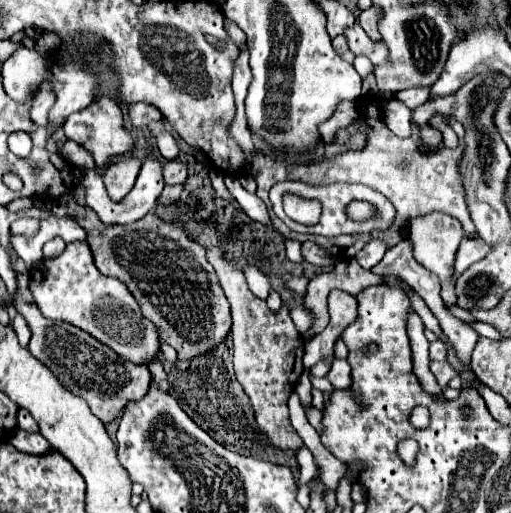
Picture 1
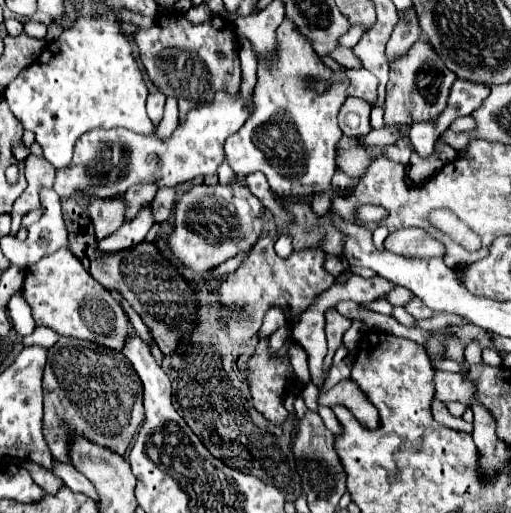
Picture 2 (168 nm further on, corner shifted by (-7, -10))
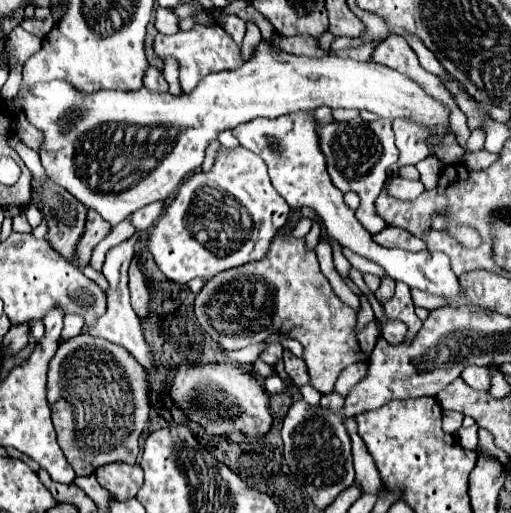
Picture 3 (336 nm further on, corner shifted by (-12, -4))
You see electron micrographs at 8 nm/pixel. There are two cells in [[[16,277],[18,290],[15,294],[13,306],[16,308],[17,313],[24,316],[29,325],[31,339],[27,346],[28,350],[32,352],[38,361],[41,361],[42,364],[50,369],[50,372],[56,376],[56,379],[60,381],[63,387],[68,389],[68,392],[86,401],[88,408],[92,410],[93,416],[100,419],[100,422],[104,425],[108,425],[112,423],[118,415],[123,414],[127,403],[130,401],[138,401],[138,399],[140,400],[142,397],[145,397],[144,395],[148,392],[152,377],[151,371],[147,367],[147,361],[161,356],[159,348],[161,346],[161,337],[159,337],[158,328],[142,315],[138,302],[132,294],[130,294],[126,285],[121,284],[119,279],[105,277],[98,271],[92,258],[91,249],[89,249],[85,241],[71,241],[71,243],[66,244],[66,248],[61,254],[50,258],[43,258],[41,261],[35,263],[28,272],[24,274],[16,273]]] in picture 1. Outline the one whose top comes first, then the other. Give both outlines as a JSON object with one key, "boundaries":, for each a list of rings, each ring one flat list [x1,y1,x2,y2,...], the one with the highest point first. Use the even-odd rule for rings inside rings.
{"boundaries":[[[71,241,61,254,43,258,27,273,30,294,47,319,79,327,128,361,147,364,150,359,161,356,158,328,142,315,126,285,98,271,85,241]],[[28,273,17,274,18,290,13,306,29,325,31,339,27,346,34,357,46,365,61,385,72,395,86,401,93,416,104,425,123,414,125,405,145,397,151,384,151,371,145,363,136,363,119,357,108,345,98,341,86,331,68,322,51,321,42,315,29,291]]]}

